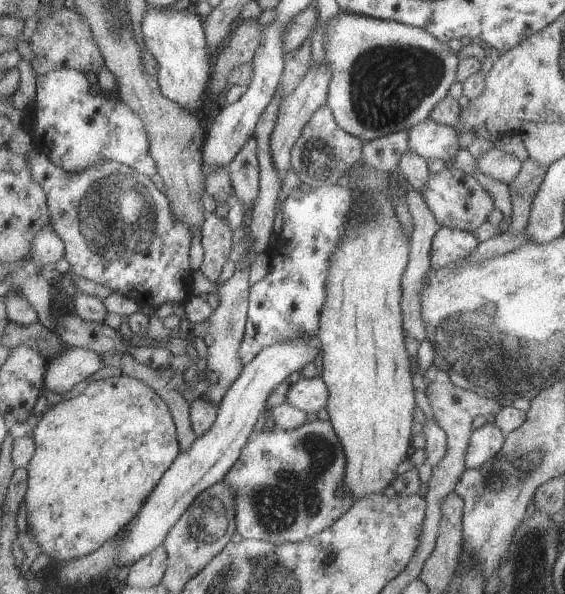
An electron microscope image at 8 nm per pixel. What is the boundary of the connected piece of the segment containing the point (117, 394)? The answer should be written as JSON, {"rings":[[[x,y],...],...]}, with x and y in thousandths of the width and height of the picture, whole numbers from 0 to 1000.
{"rings":[[[214,628],[211,633],[170,638],[156,646],[145,663],[129,665],[127,670],[104,677],[88,685],[88,690],[78,692],[71,709],[62,712],[58,742],[62,744],[62,759],[57,774],[50,779],[48,827],[42,833],[46,848],[46,877],[57,911],[73,919],[74,929],[103,946],[120,946],[135,943],[140,938],[150,938],[170,929],[186,912],[191,912],[202,899],[207,899],[221,887],[239,865],[251,855],[251,850],[262,835],[269,832],[280,810],[287,805],[290,795],[315,771],[320,763],[315,734],[310,731],[310,710],[301,694],[299,684],[292,673],[260,645],[250,640],[223,633]]]}

